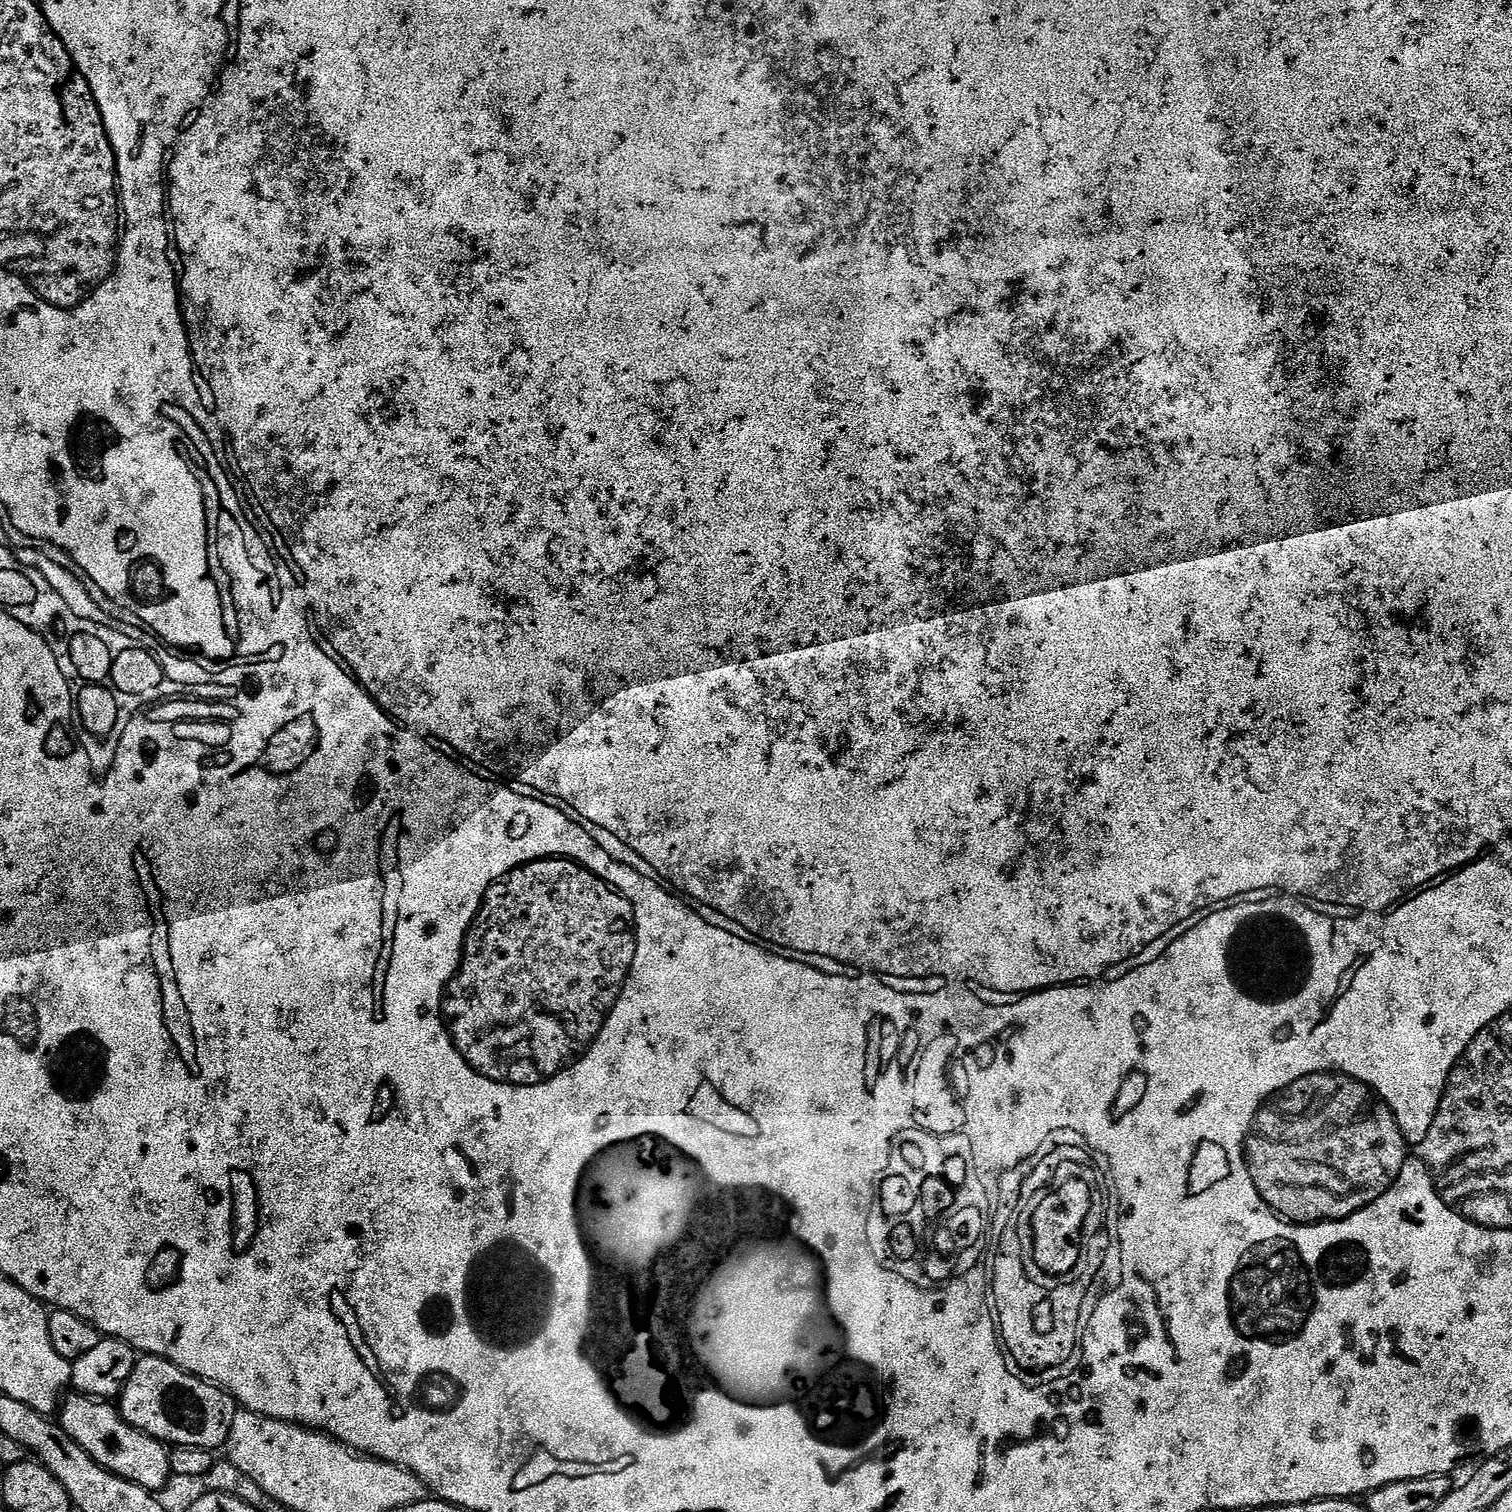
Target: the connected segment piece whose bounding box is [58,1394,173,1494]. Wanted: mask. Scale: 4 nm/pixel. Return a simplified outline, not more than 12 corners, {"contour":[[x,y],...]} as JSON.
{"contour":[[69,1395],[60,1427],[114,1475],[160,1494],[173,1479],[161,1440],[119,1407]]}

